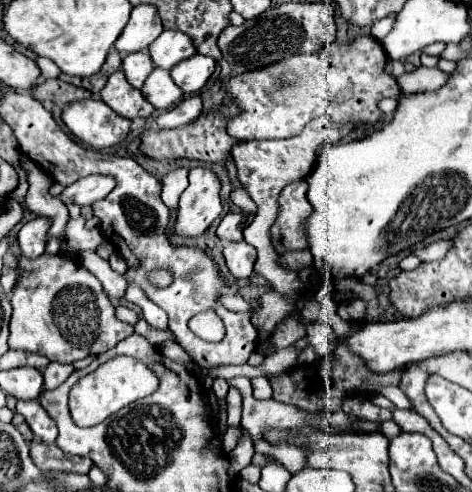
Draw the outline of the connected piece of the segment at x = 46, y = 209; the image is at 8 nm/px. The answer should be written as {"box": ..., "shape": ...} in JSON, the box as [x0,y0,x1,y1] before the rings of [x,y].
{"box":[20,155,70,239],"shape":[[[22,155],[20,163],[26,169],[28,181],[30,181],[30,189],[24,199],[24,207],[36,217],[50,219],[50,223],[52,223],[48,229],[50,237],[64,239],[64,231],[66,231],[66,223],[68,223],[70,215],[68,215],[68,207],[58,197],[52,197],[48,193],[54,181],[42,169],[38,169],[38,165],[34,165],[34,161],[30,161],[28,157]]]}

